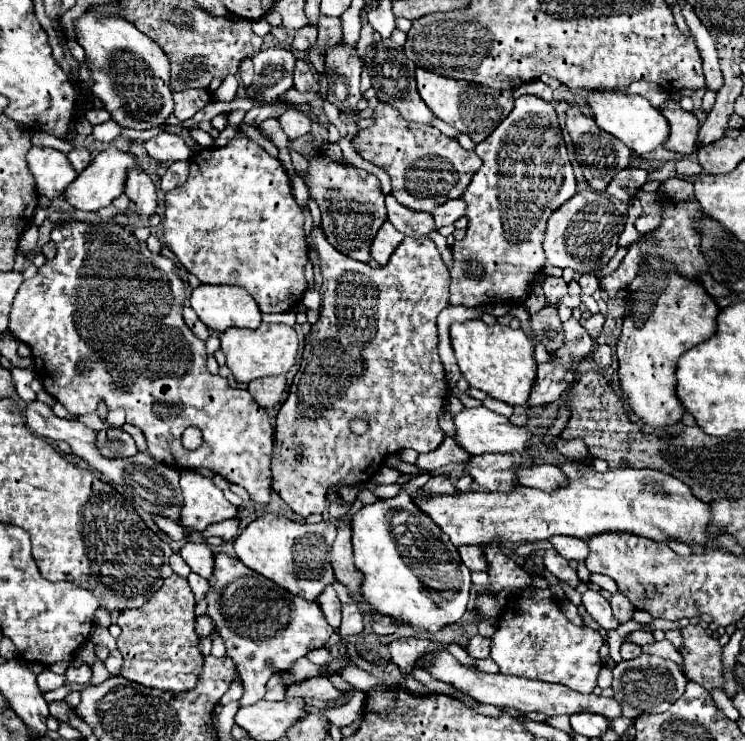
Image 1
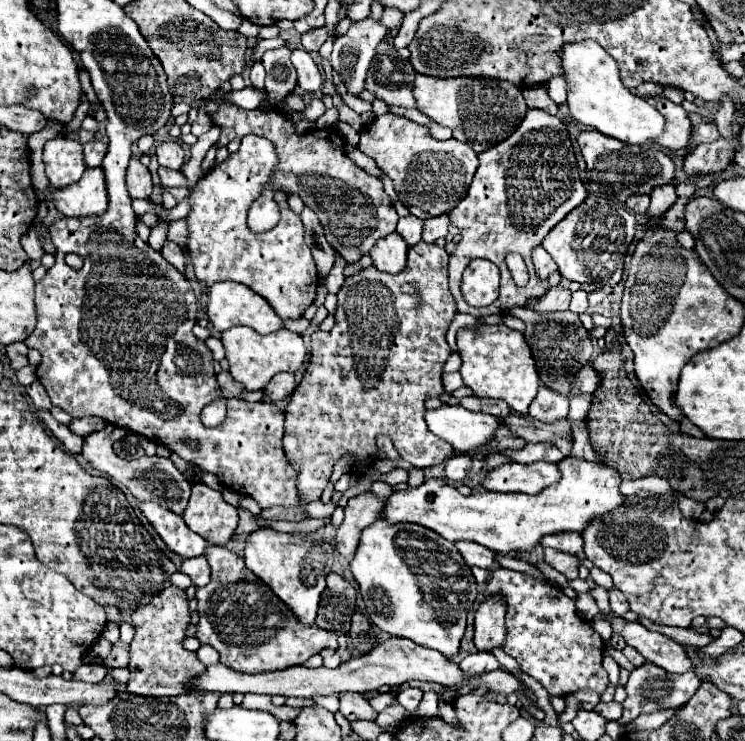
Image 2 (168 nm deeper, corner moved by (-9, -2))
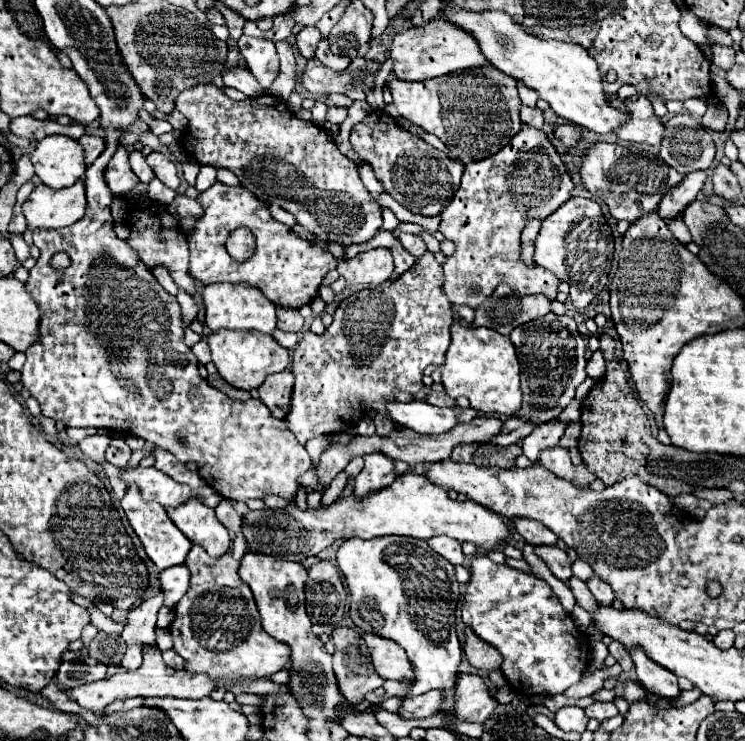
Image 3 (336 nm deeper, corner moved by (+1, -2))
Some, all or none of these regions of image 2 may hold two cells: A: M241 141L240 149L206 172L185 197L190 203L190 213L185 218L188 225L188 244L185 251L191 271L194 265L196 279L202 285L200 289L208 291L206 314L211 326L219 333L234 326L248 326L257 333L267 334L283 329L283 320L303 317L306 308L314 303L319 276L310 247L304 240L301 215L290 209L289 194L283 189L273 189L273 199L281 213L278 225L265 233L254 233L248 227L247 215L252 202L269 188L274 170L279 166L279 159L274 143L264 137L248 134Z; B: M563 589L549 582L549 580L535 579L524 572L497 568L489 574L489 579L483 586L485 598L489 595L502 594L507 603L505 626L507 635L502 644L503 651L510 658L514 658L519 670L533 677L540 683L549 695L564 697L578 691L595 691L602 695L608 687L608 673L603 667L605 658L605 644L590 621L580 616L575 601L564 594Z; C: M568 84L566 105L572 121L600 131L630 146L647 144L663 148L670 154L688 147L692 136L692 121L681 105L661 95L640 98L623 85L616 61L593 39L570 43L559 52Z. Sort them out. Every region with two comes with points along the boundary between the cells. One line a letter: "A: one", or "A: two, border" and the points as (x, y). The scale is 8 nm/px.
A: two, border (206, 288), (218, 281), (233, 280), (243, 282), (257, 292), (282, 320)
B: one
C: two, border (644, 100), (656, 108), (665, 119), (664, 129), (654, 142)

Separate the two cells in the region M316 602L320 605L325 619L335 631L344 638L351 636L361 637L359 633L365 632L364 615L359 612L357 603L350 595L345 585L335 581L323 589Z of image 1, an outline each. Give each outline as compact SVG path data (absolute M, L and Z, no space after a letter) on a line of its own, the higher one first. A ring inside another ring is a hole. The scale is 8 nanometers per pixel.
M336 580L332 583L332 587L335 588L342 605L342 620L337 633L344 640L351 639L351 636L361 637L359 633L366 631L363 622L364 615L359 612L357 603L350 595L350 591L345 588L345 585Z
M332 585L325 587L321 595L317 597L316 602L320 605L321 612L329 625L338 632L342 620L342 605L335 588Z

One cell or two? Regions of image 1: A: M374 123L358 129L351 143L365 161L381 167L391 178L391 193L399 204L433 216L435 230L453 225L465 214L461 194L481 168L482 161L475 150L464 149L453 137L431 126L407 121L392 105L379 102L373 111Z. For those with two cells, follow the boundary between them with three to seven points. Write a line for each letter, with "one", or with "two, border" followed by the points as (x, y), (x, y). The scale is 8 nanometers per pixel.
A: two, border (459, 198), (445, 200), (430, 213)

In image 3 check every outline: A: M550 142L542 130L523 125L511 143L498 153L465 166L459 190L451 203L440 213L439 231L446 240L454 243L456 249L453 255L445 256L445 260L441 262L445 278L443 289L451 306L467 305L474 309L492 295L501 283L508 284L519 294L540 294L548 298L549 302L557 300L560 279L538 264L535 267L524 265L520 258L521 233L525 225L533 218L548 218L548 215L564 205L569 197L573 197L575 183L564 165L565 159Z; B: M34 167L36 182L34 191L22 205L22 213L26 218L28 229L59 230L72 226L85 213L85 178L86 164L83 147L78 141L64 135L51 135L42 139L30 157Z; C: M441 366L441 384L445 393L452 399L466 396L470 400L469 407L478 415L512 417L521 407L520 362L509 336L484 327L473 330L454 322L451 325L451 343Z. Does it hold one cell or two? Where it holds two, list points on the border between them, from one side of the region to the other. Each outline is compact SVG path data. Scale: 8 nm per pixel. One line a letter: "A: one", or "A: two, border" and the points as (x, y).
A: one
B: two, border (82, 180), (76, 181), (64, 188), (53, 188), (38, 182)
C: one

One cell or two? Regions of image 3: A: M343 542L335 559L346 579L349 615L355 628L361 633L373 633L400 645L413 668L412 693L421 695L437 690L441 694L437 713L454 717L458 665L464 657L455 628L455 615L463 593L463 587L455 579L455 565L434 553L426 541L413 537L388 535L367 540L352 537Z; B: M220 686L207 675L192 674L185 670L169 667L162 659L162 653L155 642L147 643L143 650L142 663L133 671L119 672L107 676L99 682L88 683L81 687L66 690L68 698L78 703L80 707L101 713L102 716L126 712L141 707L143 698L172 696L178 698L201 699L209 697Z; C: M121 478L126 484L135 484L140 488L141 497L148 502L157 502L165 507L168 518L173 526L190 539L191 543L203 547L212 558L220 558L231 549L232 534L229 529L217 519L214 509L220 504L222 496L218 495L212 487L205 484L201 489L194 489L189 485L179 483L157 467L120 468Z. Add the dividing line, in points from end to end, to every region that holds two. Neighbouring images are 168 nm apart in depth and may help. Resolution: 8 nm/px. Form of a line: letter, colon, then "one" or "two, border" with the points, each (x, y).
A: one
B: two, border (142, 698), (136, 696), (116, 699), (110, 702), (101, 713)
C: two, border (165, 508), (167, 506), (178, 506), (189, 499), (196, 498), (213, 509)

